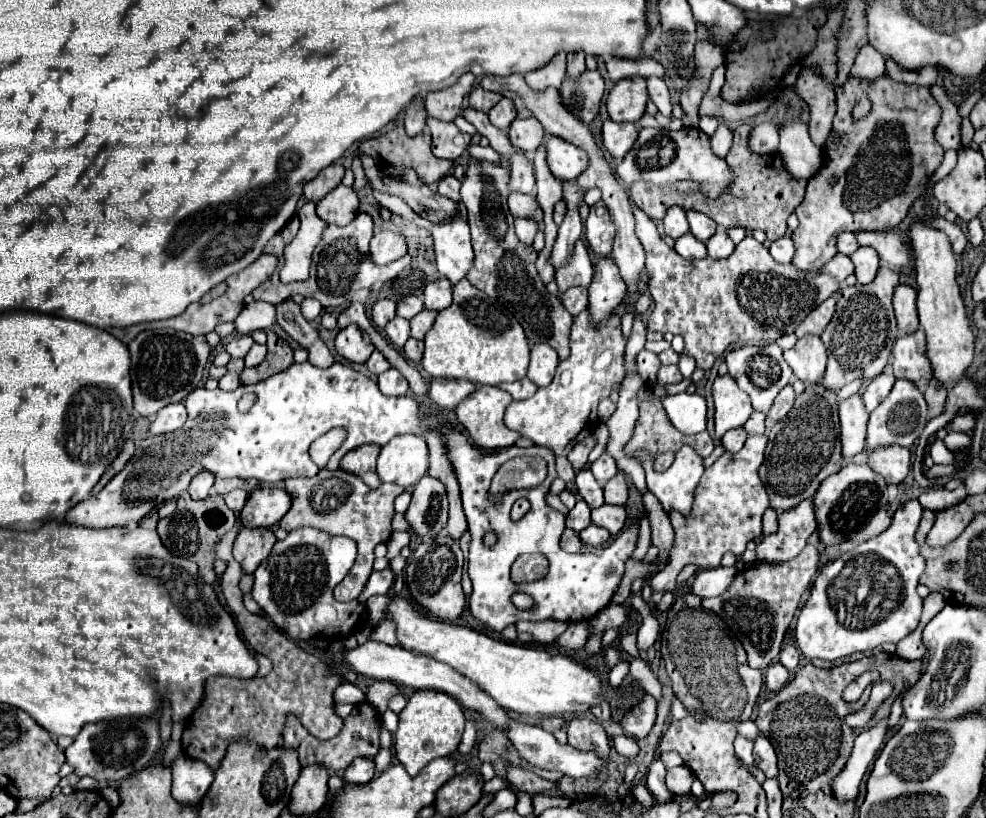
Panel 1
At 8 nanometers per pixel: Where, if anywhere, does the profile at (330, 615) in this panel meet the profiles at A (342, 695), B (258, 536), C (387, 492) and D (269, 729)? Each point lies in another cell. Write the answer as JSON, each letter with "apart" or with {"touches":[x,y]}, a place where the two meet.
{"A":"apart","B":{"touches":[265,558]},"C":{"touches":[351,566]},"D":{"touches":[280,631]}}

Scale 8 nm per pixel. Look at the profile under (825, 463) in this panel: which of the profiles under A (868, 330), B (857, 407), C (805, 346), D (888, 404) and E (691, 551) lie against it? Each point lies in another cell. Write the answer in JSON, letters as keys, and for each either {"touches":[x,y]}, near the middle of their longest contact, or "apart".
{"A":{"touches":[827,388]},"B":{"touches":[839,432]},"C":{"touches":[812,383]},"D":"apart","E":{"touches":[765,448]}}

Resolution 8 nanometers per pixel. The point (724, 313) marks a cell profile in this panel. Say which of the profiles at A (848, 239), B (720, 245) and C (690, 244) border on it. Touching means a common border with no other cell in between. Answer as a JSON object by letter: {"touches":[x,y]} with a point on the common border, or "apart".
{"A":{"touches":[844,254]},"B":{"touches":[724,257]},"C":{"touches":[686,257]}}

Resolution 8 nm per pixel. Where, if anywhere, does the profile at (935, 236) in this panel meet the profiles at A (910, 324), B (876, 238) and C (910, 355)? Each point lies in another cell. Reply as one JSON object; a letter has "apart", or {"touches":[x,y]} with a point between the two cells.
{"A":{"touches":[916,309]},"B":{"touches":[910,244]},"C":{"touches":[925,352]}}

